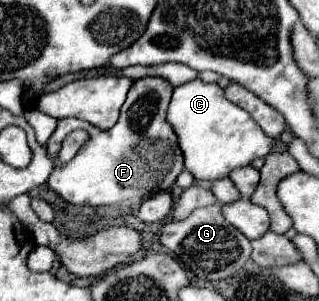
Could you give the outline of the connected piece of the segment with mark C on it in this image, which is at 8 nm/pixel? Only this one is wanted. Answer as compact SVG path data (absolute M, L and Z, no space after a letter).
M198 78L174 88L172 102L170 102L170 108L168 108L168 122L170 122L172 130L178 136L178 146L182 150L182 154L184 154L184 166L186 166L188 172L194 174L196 180L218 180L218 178L224 178L234 168L248 166L254 158L264 158L266 154L272 152L272 144L280 142L280 140L272 140L270 136L266 136L262 132L262 128L258 124L254 124L254 120L248 116L248 112L244 112L234 102L226 100L220 86L206 84L206 82L198 80Z

